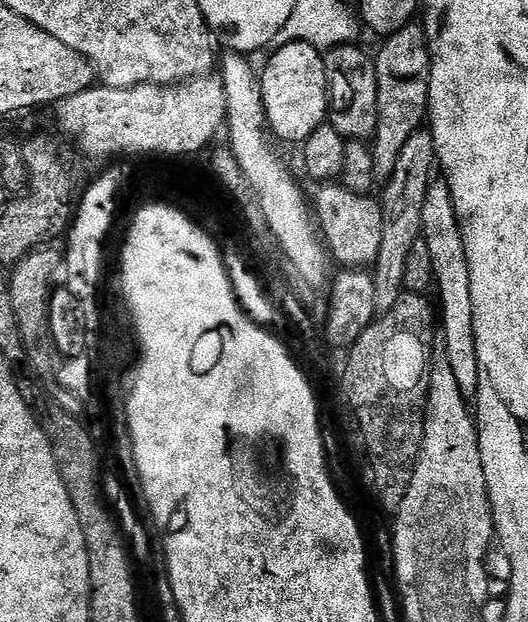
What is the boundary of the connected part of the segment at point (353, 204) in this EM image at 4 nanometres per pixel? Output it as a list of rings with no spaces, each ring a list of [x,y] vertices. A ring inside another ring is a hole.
[[[337,182],[324,183],[317,189],[319,190],[315,198],[313,196],[313,210],[320,233],[334,263],[336,260],[339,266],[343,268],[370,267],[378,256],[383,236],[382,203],[376,197],[373,199],[372,195],[353,193]]]

